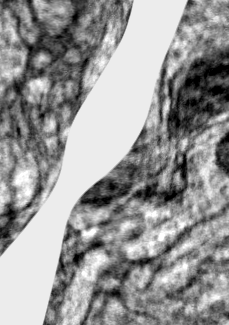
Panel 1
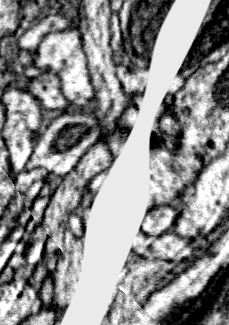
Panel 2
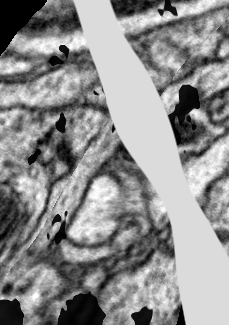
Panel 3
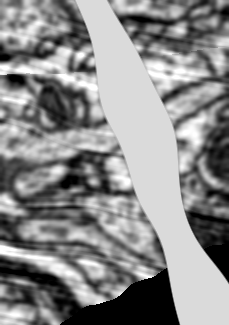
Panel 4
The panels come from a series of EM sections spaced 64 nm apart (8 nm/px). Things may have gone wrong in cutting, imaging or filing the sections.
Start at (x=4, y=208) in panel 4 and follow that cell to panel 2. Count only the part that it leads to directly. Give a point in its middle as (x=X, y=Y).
(x=157, y=222)

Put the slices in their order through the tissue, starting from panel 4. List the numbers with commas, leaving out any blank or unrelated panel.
4, 3, 2, 1

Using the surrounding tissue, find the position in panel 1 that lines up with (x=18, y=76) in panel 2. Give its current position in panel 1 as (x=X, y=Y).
(x=26, y=123)

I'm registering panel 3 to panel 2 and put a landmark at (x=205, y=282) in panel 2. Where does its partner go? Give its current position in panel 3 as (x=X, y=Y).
(x=153, y=5)

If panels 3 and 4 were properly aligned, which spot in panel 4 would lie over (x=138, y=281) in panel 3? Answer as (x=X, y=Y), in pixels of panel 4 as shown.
(x=145, y=5)

